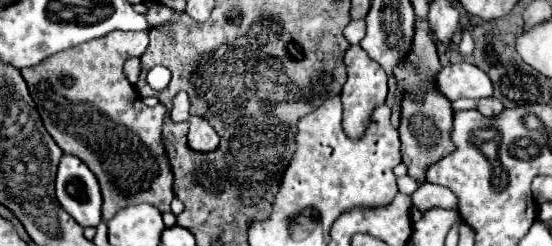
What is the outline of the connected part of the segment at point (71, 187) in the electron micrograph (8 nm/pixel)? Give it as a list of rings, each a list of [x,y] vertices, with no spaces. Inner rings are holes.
[[[61,156],[55,178],[55,194],[65,212],[79,226],[87,228],[101,222],[101,192],[97,178],[77,156]]]

